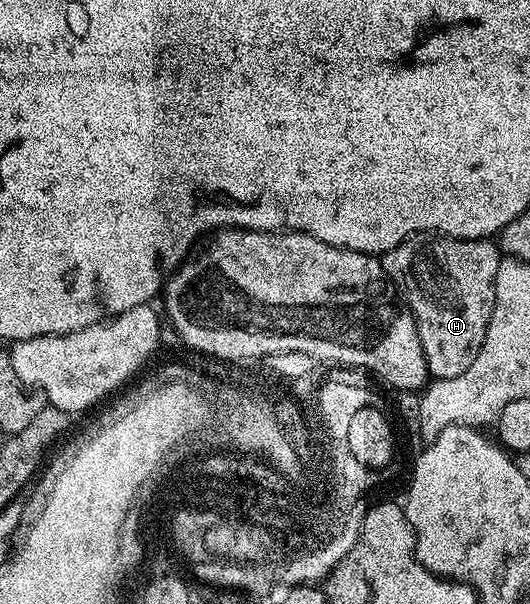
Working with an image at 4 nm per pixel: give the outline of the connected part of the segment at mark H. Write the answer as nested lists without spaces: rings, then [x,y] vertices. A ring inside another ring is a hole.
[[[414,234],[407,240],[401,240],[399,246],[395,246],[390,252],[384,253],[380,257],[381,267],[388,279],[397,283],[397,288],[401,291],[401,296],[405,299],[404,307],[413,316],[413,321],[417,323],[417,333],[419,334],[419,342],[423,346],[423,354],[425,361],[429,367],[430,377],[439,380],[454,380],[459,374],[463,374],[467,370],[467,366],[471,366],[471,362],[475,362],[475,358],[479,354],[479,350],[485,341],[487,334],[487,326],[491,318],[491,310],[493,309],[493,299],[495,298],[495,274],[497,267],[501,265],[502,253],[497,253],[497,248],[493,245],[492,239],[483,240],[458,240],[456,236],[447,236],[444,234]]]

